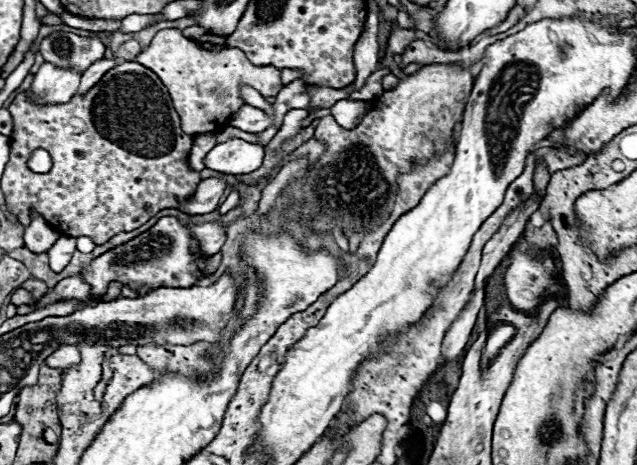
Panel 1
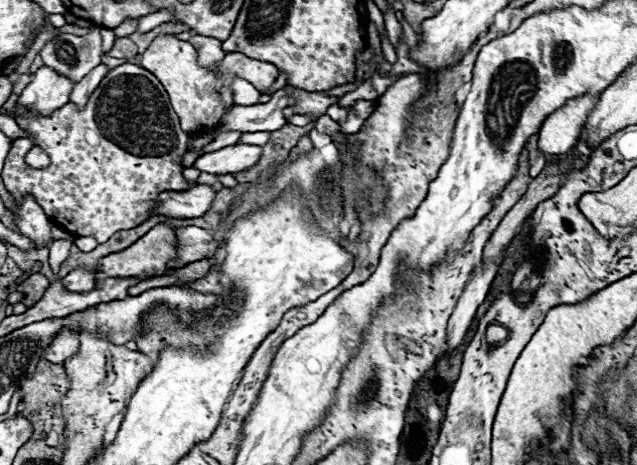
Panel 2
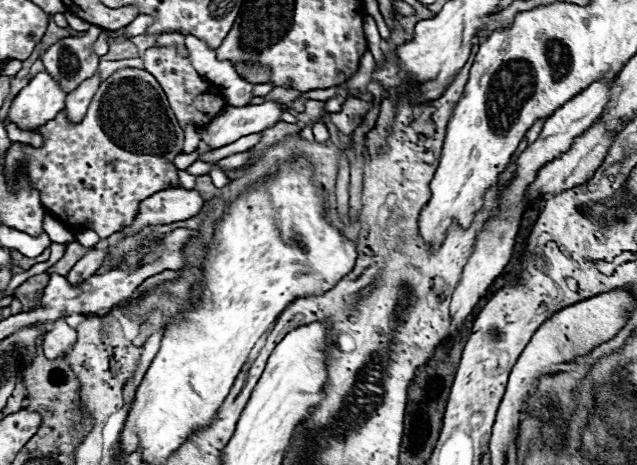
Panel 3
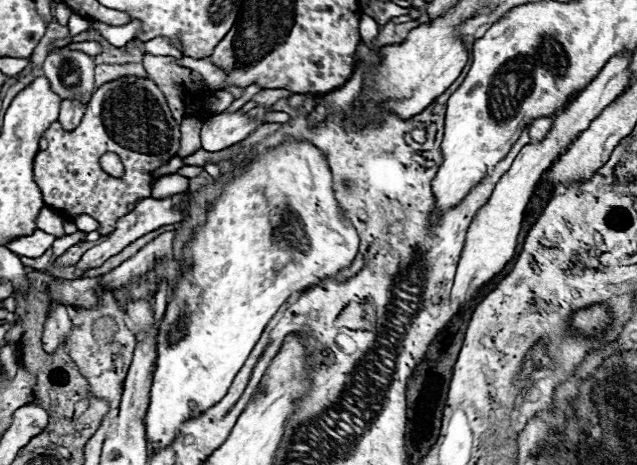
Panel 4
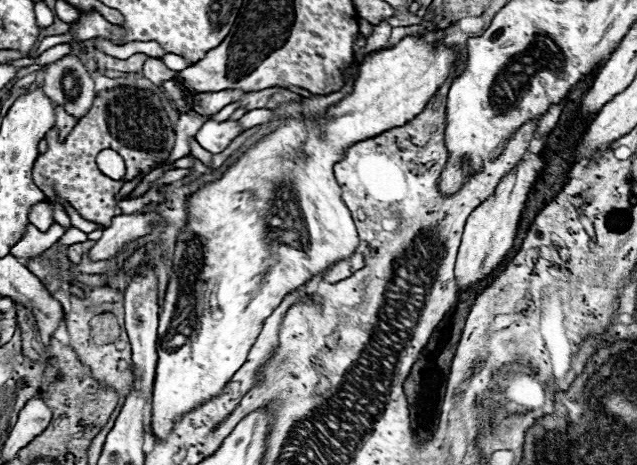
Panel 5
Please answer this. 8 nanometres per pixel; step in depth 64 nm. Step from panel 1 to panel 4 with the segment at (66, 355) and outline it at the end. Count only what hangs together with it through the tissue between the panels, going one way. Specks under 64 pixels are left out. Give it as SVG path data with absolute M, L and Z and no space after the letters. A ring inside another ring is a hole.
M54 304L48 310L46 320L44 320L44 336L42 336L44 350L46 352L54 352L56 346L62 344L68 338L70 328L72 328L72 324L70 324L70 318L66 314L66 306Z

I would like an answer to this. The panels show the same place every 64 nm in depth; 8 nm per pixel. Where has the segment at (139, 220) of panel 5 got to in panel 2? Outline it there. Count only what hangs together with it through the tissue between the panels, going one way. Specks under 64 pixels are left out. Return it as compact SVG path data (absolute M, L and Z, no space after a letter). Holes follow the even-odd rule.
M192 186L182 192L160 192L150 216L198 218L210 210L216 192L210 186ZM76 268L72 270L62 282L66 284L66 288L70 288L70 292L86 292L94 286L94 268Z

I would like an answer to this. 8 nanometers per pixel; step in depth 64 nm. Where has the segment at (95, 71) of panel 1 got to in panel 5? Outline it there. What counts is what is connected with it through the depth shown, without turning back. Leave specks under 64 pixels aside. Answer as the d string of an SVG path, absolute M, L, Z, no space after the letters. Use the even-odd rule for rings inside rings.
M56 108L56 122L54 122L54 126L56 126L56 130L58 130L58 140L60 140L60 142L70 134L70 130L72 130L76 124L78 124L78 120L76 120L74 116L70 116L68 112L64 112L64 108Z

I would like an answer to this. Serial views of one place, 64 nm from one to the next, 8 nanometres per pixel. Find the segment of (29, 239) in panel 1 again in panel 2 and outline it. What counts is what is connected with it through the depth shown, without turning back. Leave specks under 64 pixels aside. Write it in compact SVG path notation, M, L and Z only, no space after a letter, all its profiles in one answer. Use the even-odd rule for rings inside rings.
M24 196L24 200L14 208L14 224L18 228L24 228L24 236L34 240L40 248L52 242L50 218L36 204L34 196Z

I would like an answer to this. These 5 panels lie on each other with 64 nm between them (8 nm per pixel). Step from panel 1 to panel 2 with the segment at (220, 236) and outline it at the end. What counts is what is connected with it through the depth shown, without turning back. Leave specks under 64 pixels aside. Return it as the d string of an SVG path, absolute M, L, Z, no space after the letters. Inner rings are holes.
M186 226L176 230L176 260L170 260L170 268L178 268L196 260L204 260L216 254L218 242L210 236L208 230Z

